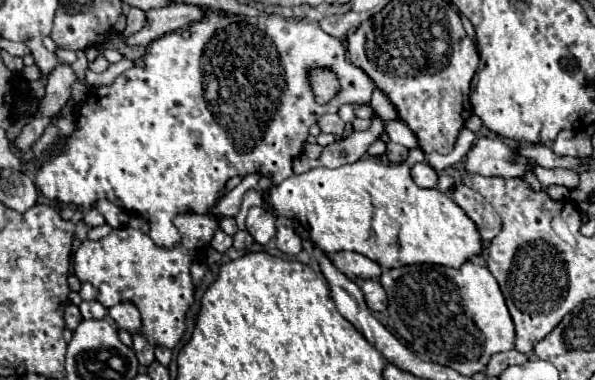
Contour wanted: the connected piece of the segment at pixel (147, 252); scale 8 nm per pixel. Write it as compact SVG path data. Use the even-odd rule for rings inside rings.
M180 214L174 218L174 226L182 238L172 248L160 248L148 234L124 226L100 240L84 240L74 254L74 274L80 282L90 282L98 288L98 302L106 308L126 300L134 302L142 314L142 336L152 346L166 348L174 348L184 334L184 316L194 302L190 266L198 260L202 248L210 244L218 222L206 214Z

